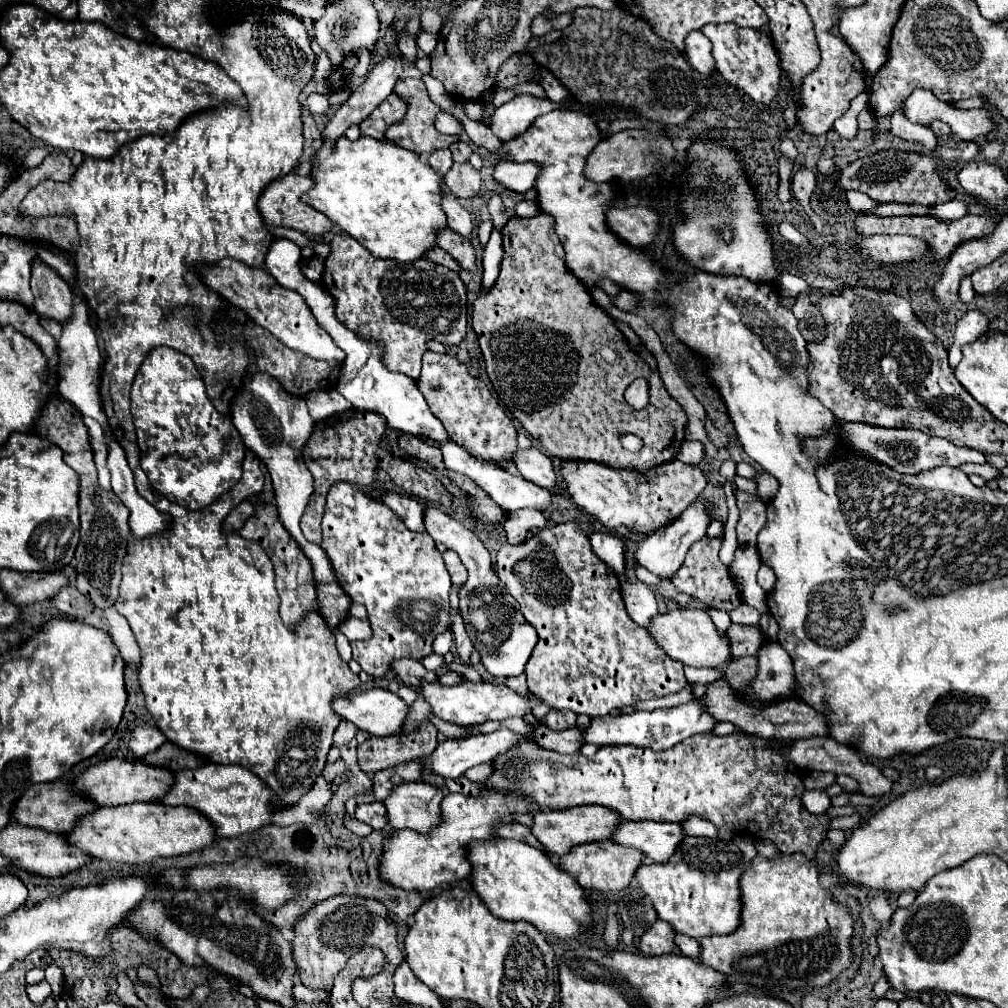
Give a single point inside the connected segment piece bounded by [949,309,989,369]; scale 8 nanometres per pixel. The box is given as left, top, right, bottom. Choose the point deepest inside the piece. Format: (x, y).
(972, 324)

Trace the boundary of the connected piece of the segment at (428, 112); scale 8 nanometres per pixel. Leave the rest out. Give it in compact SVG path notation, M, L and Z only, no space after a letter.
M409 77L409 79L399 79L399 81L395 83L395 89L393 89L393 91L407 103L407 113L405 113L403 121L393 123L393 125L385 131L385 139L387 139L387 141L391 141L391 143L395 143L395 145L399 145L399 147L403 147L403 149L409 149L409 151L413 151L413 153L419 153L419 155L421 155L421 153L431 155L433 151L443 149L443 147L449 147L451 143L459 141L457 135L443 135L443 133L439 133L439 131L435 129L435 117L437 117L437 113L439 113L441 109L439 109L439 105L435 105L435 103L429 99L429 93L427 93L427 89L425 89L425 85L423 85L421 79L413 79L413 77Z

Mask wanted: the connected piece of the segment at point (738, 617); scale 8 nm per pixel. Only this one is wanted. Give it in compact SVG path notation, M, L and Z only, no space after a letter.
M745 603L739 609L733 609L729 617L731 617L731 623L739 623L739 625L757 625L759 623L759 613Z

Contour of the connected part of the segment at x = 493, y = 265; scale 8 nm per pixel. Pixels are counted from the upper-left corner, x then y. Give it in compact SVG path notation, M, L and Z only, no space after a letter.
M493 227L491 239L489 239L489 243L485 245L485 251L483 251L483 277L481 277L481 289L483 289L483 291L491 289L493 283L497 281L501 259L503 259L501 231Z

